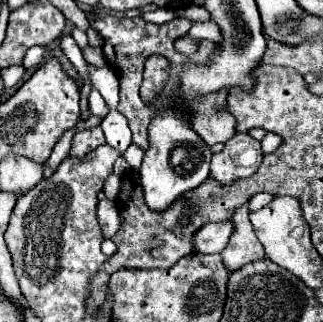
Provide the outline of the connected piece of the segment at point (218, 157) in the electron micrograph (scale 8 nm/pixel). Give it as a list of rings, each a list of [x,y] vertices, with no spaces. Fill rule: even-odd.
[[[235,132],[233,138],[225,142],[223,152],[213,154],[211,178],[223,186],[233,184],[235,180],[253,176],[263,162],[261,142],[249,134]]]

